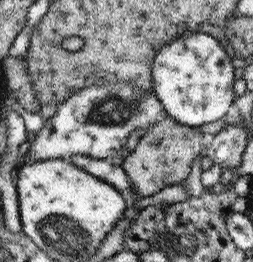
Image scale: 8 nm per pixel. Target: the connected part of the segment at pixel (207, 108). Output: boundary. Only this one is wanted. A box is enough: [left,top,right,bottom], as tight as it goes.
[151,33,234,127]

